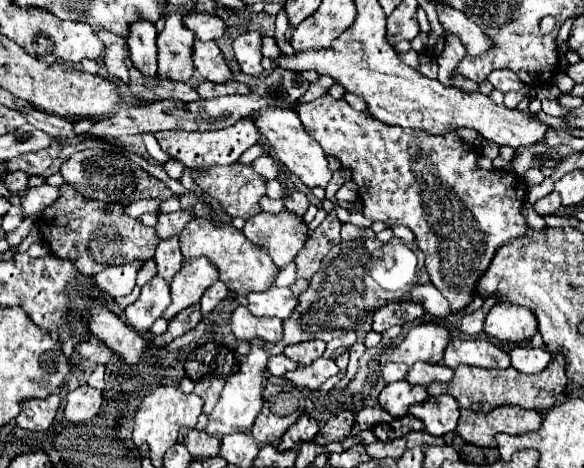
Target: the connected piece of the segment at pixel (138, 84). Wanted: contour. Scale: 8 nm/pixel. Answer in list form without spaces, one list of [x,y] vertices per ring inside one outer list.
[[[127,55],[125,65],[129,69],[129,85],[131,85],[131,93],[149,101],[159,101],[159,99],[177,99],[177,101],[197,101],[201,99],[195,89],[189,83],[181,83],[181,81],[171,81],[171,79],[163,79],[159,75],[155,77],[147,77],[143,71],[139,71],[131,57]]]

